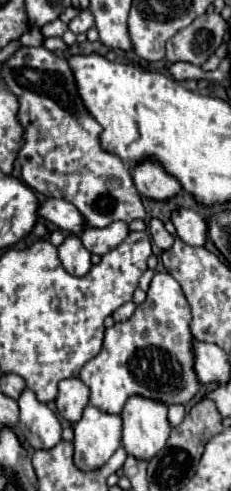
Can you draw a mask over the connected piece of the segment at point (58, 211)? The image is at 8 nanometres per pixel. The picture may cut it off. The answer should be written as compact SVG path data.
M47 198L47 200L39 202L37 214L41 218L53 222L57 228L73 232L73 234L81 234L81 230L85 228L85 220L79 214L79 210L63 198Z

